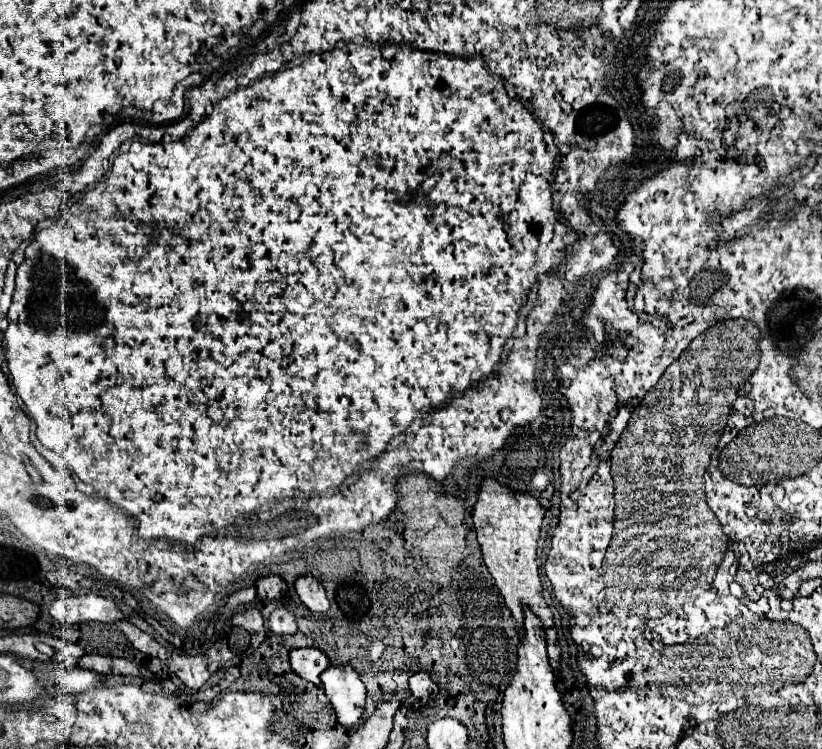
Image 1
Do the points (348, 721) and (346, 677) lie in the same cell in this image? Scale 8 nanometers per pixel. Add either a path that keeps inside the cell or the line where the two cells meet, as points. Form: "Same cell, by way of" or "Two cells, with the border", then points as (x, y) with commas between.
Same cell, by way of (344, 698)

